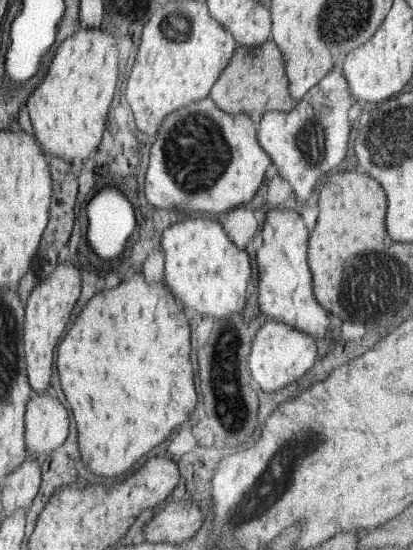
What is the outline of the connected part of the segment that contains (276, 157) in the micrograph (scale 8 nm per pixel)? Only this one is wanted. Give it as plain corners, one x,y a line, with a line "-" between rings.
338,64
291,111
266,111
259,121
258,142
275,163
277,173
289,182
293,195
300,202
306,202
317,181
329,169
338,168
347,157
352,123
347,115
352,95
348,80

